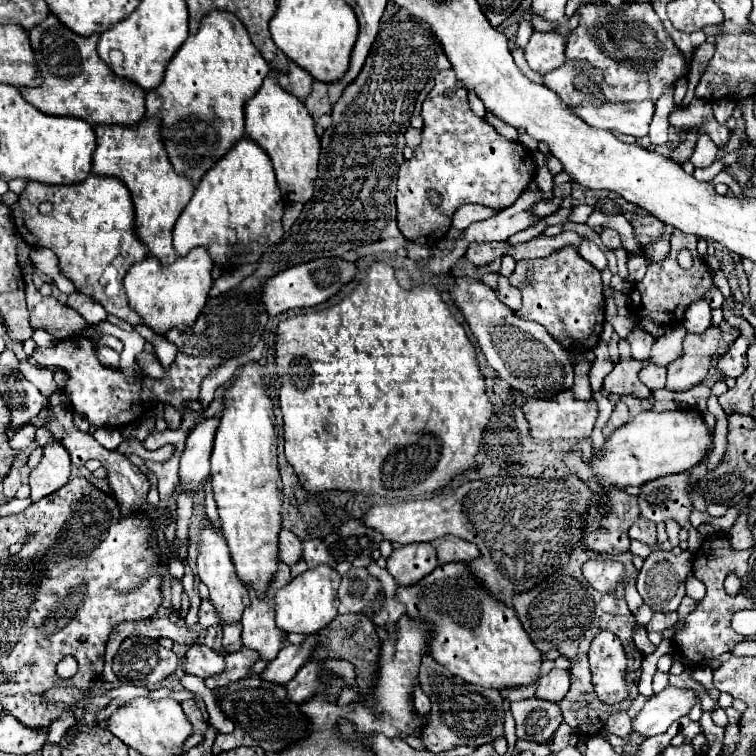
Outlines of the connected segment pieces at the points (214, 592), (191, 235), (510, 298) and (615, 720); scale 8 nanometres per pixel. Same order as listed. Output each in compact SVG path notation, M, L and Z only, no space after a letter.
M204 518L204 526L200 530L200 548L198 548L198 576L200 580L208 586L210 590L210 602L214 604L214 608L220 614L220 622L228 624L228 622L236 622L240 620L244 608L250 604L248 598L248 588L246 584L236 576L236 568L232 562L232 556L228 552L226 540L224 536L220 536L218 530L214 530L214 526L210 524L208 518Z
M244 136L198 182L192 200L186 204L186 208L182 210L182 214L174 226L174 248L180 256L184 256L184 254L188 254L190 248L204 246L210 252L214 264L218 264L218 266L240 266L240 264L248 264L248 262L258 262L260 256L266 252L266 248L270 248L270 244L278 242L284 234L282 224L280 224L282 212L284 212L284 202L282 202L280 188L276 184L276 176L274 176L270 158L266 156L266 152L262 148L258 148L258 144L254 140Z
M496 272L496 276L498 276L498 288L496 288L494 292L496 292L498 300L504 302L508 308L518 310L518 308L520 308L520 292L518 292L518 288L510 286L510 284L508 284L508 278L502 276L500 272Z
M621 711L611 715L605 725L609 734L619 736L628 740L629 734L632 731L631 719L627 712Z

